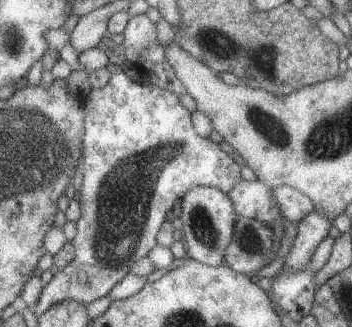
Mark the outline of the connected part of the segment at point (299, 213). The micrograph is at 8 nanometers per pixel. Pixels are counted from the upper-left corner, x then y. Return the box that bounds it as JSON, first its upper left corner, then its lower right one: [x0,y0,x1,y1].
[272,185,316,223]

